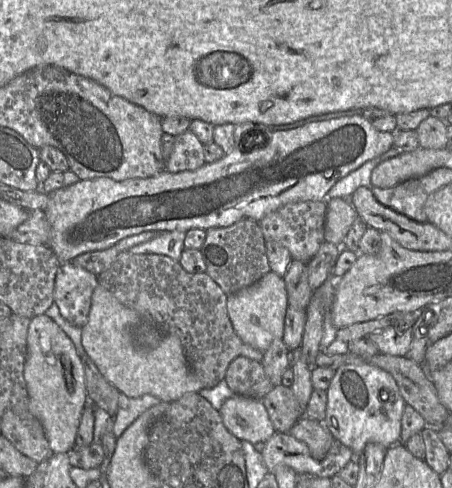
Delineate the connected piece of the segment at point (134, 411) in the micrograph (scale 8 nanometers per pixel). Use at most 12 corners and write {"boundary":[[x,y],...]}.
{"boundary":[[120,393],[113,417],[119,437],[143,412],[162,401],[149,394]]}

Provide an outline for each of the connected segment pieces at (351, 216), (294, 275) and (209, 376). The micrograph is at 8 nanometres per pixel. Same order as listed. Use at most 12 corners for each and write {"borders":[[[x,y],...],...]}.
{"borders":[[[328,199],[325,240],[343,245],[357,213],[349,199]],[[292,260],[284,280],[288,305],[306,310],[313,294],[308,264]],[[124,251],[97,277],[211,389],[244,343],[206,272]]]}

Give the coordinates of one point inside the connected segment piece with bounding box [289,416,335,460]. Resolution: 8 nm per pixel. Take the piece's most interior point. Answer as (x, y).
(314, 434)

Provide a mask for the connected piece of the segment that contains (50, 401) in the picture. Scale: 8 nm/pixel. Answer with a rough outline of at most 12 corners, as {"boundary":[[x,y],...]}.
{"boundary":[[30,320],[23,376],[51,450],[75,445],[88,399],[72,340]]}

